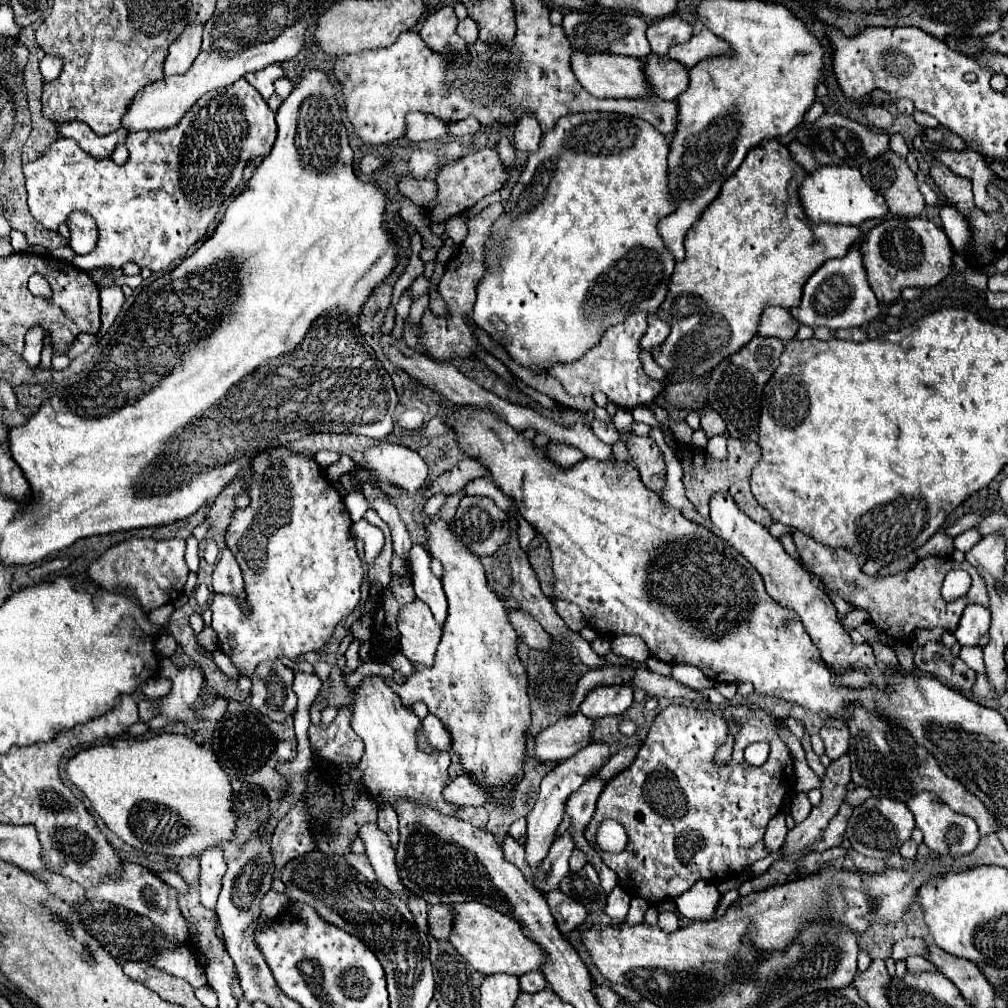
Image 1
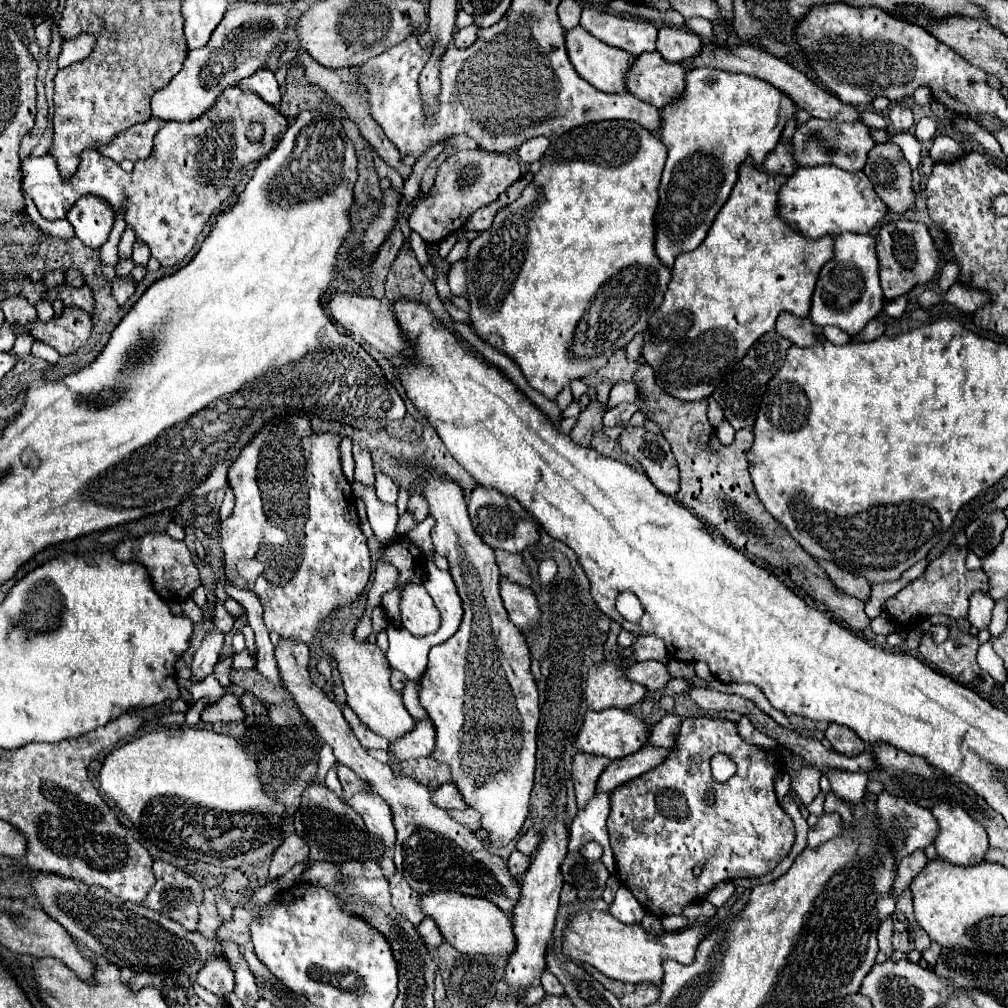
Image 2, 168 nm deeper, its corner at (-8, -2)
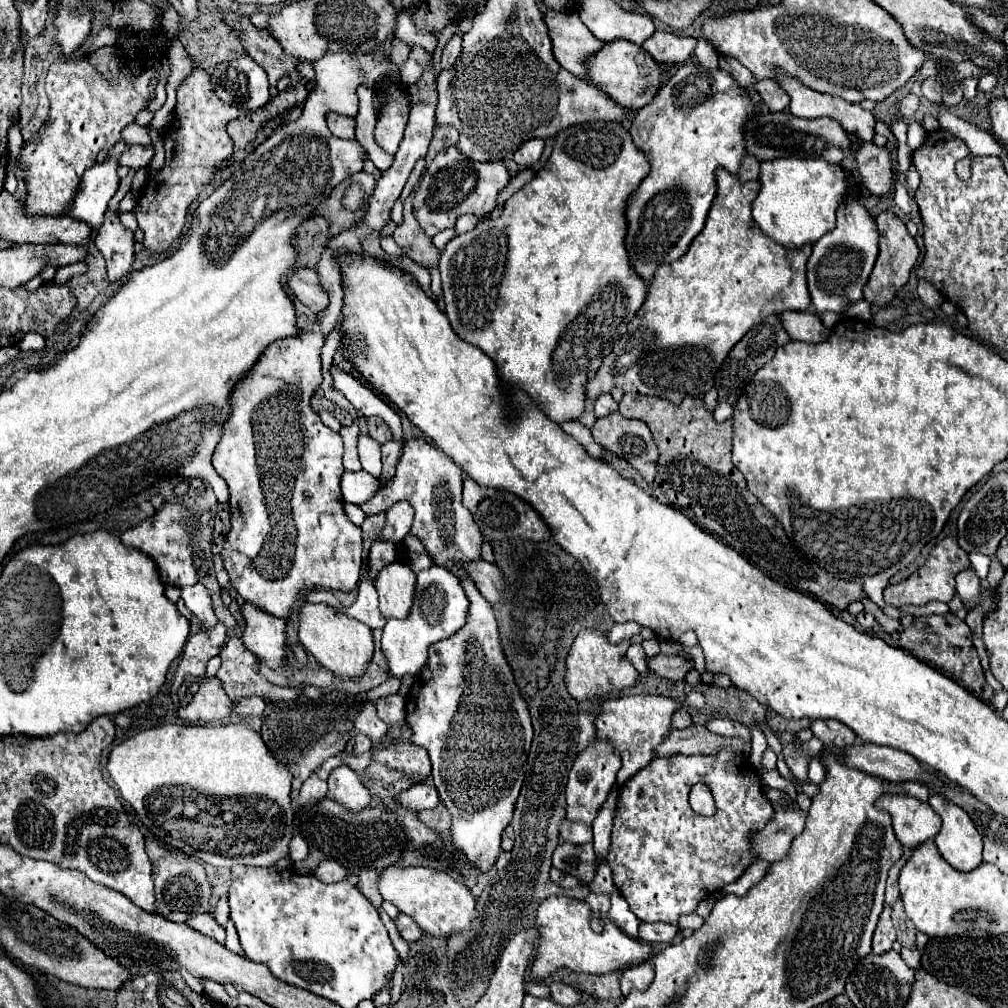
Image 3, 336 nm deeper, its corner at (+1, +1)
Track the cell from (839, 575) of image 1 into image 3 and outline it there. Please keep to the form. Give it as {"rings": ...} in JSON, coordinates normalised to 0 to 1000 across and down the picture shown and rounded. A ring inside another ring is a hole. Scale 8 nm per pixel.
{"rings":[[[938,533],[935,535],[925,549],[921,551],[919,559],[905,568],[901,574],[889,578],[889,580],[881,580],[877,584],[877,596],[881,600],[887,602],[895,602],[895,600],[919,600],[921,596],[944,596],[944,592],[948,590],[946,586],[946,574],[952,566],[960,566],[962,564],[962,557],[960,557],[960,549],[956,545],[952,545],[950,537],[946,533]]]}

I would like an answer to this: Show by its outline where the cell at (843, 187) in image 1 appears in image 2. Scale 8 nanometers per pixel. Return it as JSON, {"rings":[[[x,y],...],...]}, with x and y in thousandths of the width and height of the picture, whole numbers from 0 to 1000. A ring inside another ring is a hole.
{"rings":[[[793,165],[773,188],[771,210],[775,212],[775,218],[795,234],[811,238],[834,230],[860,232],[880,212],[880,206],[856,171],[838,171],[830,165]]]}

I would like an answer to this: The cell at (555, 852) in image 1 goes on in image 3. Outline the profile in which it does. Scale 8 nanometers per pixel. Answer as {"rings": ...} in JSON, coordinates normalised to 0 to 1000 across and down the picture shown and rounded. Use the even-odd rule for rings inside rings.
{"rings":[[[589,735],[581,745],[577,745],[577,749],[569,755],[565,773],[562,777],[562,813],[567,816],[577,814],[581,818],[587,818],[587,814],[595,807],[601,791],[605,789],[611,777],[613,763],[615,763],[615,751],[603,737]]]}

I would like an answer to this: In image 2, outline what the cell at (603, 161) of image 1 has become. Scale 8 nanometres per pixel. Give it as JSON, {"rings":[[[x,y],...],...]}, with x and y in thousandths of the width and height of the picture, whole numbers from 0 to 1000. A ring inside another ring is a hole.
{"rings":[[[600,119],[600,121],[590,121],[590,123],[580,123],[572,125],[559,135],[555,135],[551,141],[547,141],[545,149],[541,151],[539,157],[539,167],[531,173],[529,181],[519,188],[517,196],[507,200],[501,208],[491,212],[489,224],[481,230],[475,230],[463,246],[461,252],[461,262],[463,262],[463,298],[465,298],[465,315],[471,325],[471,331],[481,337],[487,345],[503,351],[513,359],[517,365],[521,377],[525,379],[527,385],[537,389],[541,395],[551,397],[553,391],[559,385],[564,385],[568,377],[576,377],[588,367],[598,365],[604,355],[620,345],[626,335],[642,325],[644,313],[656,304],[656,298],[662,290],[662,282],[666,278],[666,268],[656,262],[656,258],[650,254],[648,238],[650,238],[650,206],[652,206],[652,187],[660,163],[660,145],[656,143],[654,137],[650,137],[644,129],[636,127],[632,121],[624,119]]]}

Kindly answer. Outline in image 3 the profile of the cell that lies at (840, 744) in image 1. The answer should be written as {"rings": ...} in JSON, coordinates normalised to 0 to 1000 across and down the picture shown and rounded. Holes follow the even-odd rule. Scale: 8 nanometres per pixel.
{"rings":[[[810,713],[806,715],[804,723],[819,741],[837,743],[837,741],[847,739],[849,735],[849,727],[829,713]]]}

